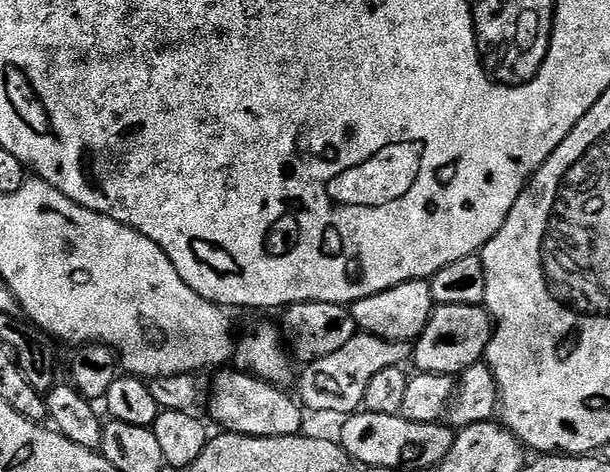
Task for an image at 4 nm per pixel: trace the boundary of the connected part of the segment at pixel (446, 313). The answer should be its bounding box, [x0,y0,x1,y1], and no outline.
[412,305,494,376]

